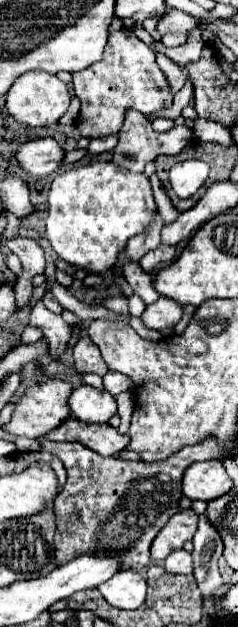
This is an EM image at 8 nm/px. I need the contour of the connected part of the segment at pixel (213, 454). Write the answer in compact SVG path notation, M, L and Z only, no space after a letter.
M42 437L40 443L44 451L60 457L68 471L68 481L54 499L54 549L58 565L76 559L78 555L110 555L122 561L122 569L146 567L150 563L150 545L154 537L166 521L178 513L184 469L196 461L222 457L222 451L214 439L206 439L202 445L186 447L158 463L102 457L80 443L54 443L46 437Z

